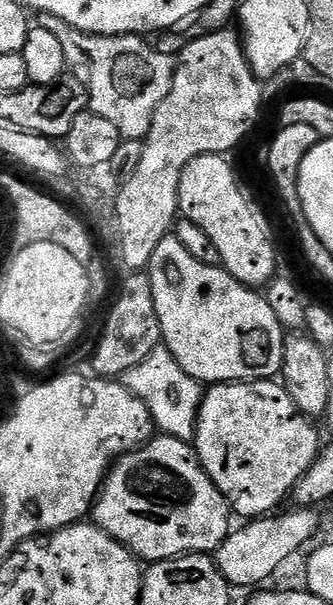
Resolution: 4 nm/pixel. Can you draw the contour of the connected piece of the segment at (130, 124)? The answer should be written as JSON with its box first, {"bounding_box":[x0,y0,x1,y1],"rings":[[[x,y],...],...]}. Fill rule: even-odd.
{"bounding_box":[47,17,175,140],"rings":[[[53,17],[57,27],[47,27],[62,45],[65,55],[70,57],[87,55],[89,65],[89,106],[97,116],[114,122],[125,139],[144,140],[148,135],[154,113],[166,99],[173,84],[175,63],[154,49],[142,36],[138,35],[89,35],[68,25],[59,17]]]}

